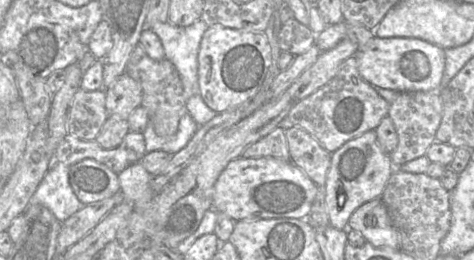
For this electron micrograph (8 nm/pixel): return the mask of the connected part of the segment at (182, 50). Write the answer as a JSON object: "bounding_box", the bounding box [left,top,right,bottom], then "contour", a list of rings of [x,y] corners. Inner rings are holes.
{"bounding_box":[150,18,207,102],"contour":[[[200,18],[192,25],[180,27],[170,22],[157,22],[150,29],[159,37],[165,58],[176,67],[186,102],[199,94],[198,53],[207,24]]]}

